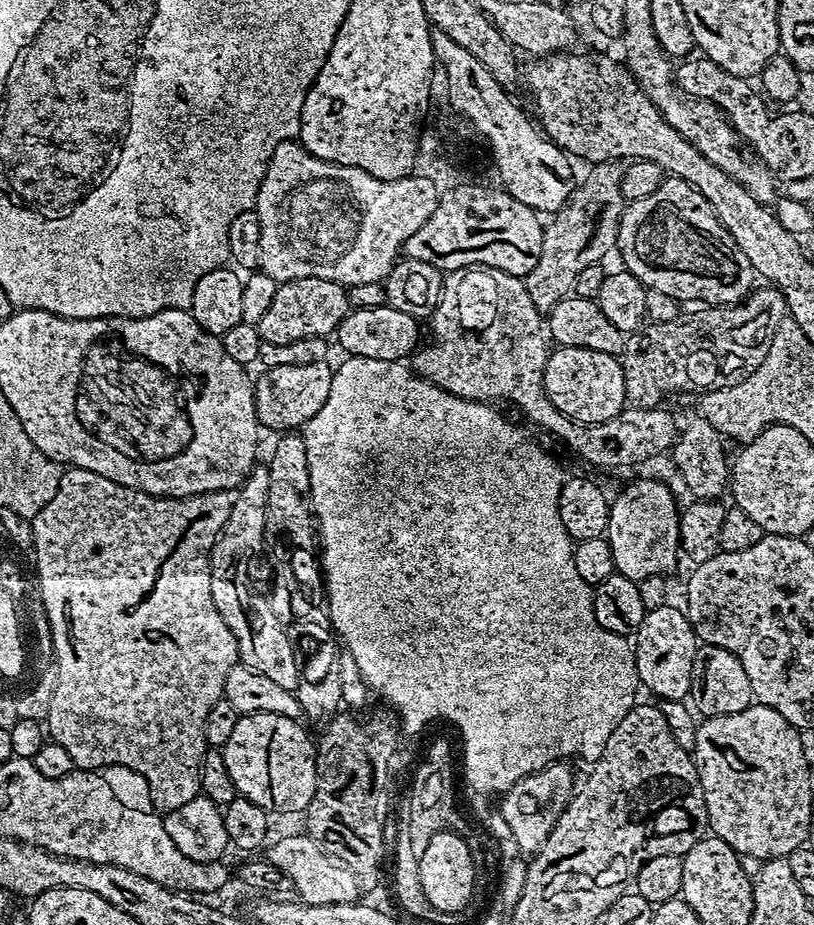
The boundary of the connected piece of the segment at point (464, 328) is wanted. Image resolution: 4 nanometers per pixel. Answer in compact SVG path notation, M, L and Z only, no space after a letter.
M465 264L462 268L451 269L444 276L440 301L432 311L430 323L432 341L428 345L425 343L417 347L410 360L410 367L416 375L440 385L442 390L461 396L464 400L505 400L506 403L513 404L530 423L545 428L552 436L557 436L578 459L585 460L592 468L628 468L631 464L640 464L659 452L667 453L678 435L678 424L672 421L671 414L664 406L628 406L614 418L606 418L606 422L580 424L563 416L552 405L550 398L544 393L544 366L548 361L549 349L544 348L544 340L540 337L542 314L534 306L521 277L511 276L485 264Z

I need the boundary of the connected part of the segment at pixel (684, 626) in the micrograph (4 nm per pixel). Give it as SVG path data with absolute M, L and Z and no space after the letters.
M666 603L645 611L634 633L632 654L643 687L648 687L660 700L683 701L690 693L690 674L698 641L687 615L679 607L672 607Z

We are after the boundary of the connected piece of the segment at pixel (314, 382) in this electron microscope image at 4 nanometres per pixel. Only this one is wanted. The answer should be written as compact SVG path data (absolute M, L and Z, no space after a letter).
M327 359L305 364L290 364L264 368L261 376L254 380L256 393L256 418L261 425L273 428L273 433L280 434L285 430L300 430L308 419L322 406L328 397L330 382L334 371L333 365Z

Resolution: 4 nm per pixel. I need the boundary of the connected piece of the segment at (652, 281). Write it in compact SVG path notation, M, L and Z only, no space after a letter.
M664 178L652 193L627 206L629 208L625 207L618 216L616 248L624 259L623 267L632 272L645 289L662 290L662 294L670 294L677 302L701 300L704 306L733 306L749 295L754 273L746 254L738 250L734 238L721 226L706 198L702 198L694 186L685 180Z

